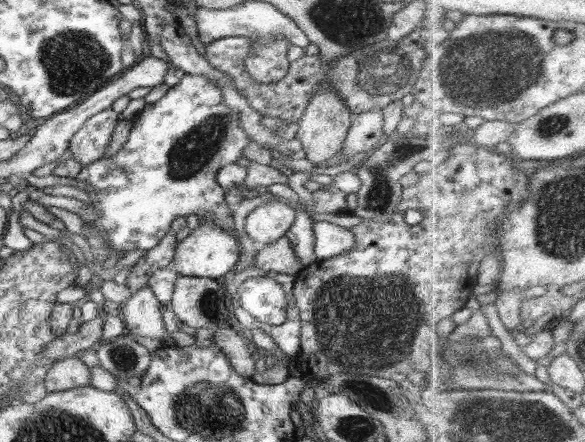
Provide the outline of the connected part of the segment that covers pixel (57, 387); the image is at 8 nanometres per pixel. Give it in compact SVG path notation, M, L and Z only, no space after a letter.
M68 357L52 364L45 375L45 390L62 391L91 385L91 368L80 358Z

